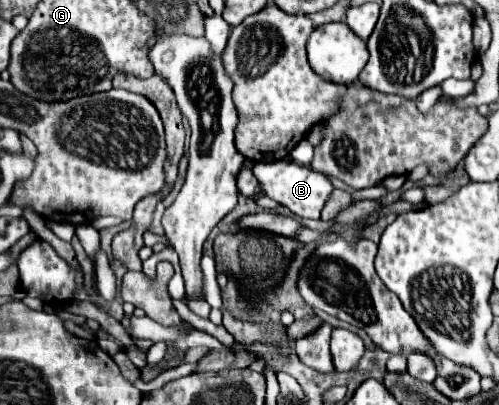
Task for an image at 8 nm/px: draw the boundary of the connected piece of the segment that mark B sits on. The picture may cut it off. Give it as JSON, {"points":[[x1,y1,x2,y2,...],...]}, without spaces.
{"points":[[292,161,256,163,252,171,258,177,258,181,262,185,262,191,270,199,274,199,280,205,288,207,294,215,306,217,306,219,320,219,320,211,326,205,330,193,334,191,334,185,326,175,316,173,310,167,304,167,304,165,298,165,298,163,292,163]]}

